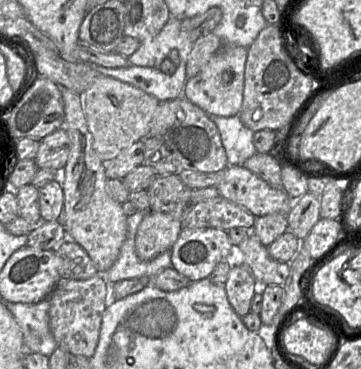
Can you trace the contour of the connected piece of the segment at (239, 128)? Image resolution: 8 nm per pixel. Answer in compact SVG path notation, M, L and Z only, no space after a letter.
M237 116L212 117L221 137L229 166L242 166L257 153L253 143L254 133Z

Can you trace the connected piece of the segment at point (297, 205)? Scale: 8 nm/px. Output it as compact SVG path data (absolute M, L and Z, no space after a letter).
M307 192L292 203L287 213L288 230L302 241L319 219L320 197Z

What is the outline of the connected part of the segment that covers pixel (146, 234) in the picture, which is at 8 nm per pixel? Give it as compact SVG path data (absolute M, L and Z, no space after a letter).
M147 211L135 236L137 256L148 261L170 251L181 231L181 218L167 213Z

